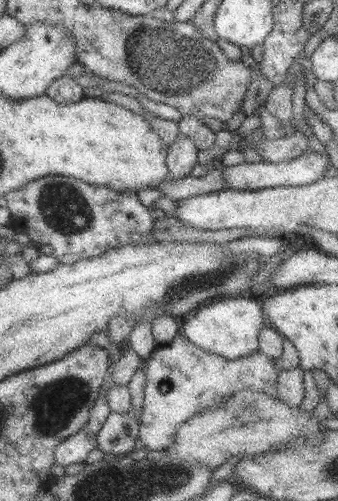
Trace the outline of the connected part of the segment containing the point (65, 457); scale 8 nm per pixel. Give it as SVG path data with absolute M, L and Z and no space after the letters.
M86 427L77 431L73 436L67 437L57 447L54 453L56 465L67 466L70 464L82 464L88 454L97 449L97 434L89 434Z

